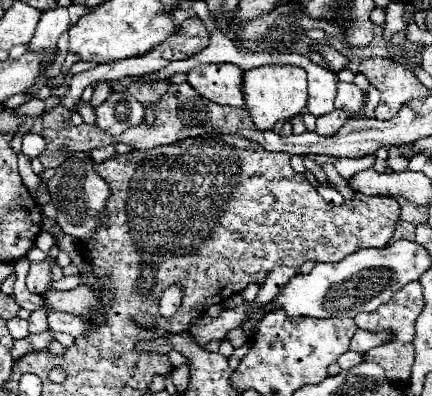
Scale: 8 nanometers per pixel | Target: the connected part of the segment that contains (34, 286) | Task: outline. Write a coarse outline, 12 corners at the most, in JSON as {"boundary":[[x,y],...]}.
{"boundary":[[56,260],[32,262],[26,278],[30,292],[44,292],[52,282]]}

